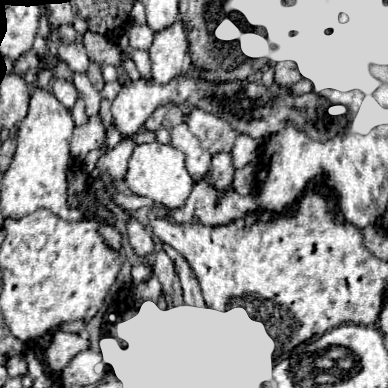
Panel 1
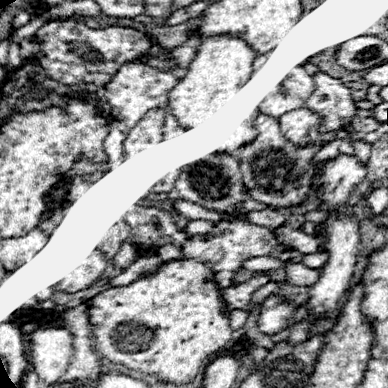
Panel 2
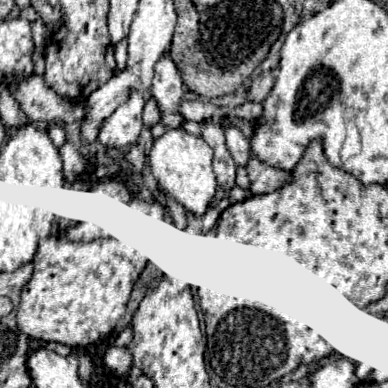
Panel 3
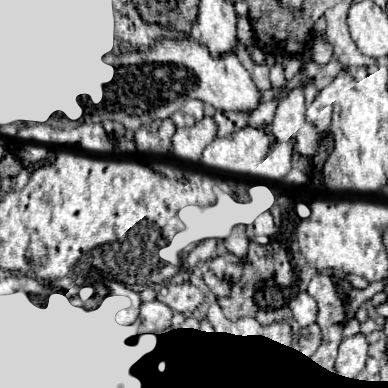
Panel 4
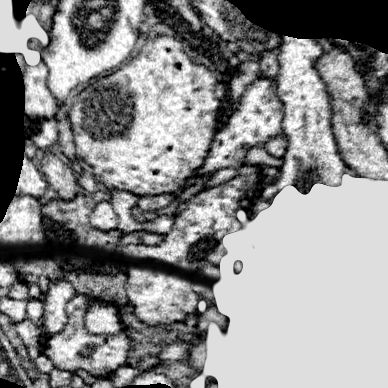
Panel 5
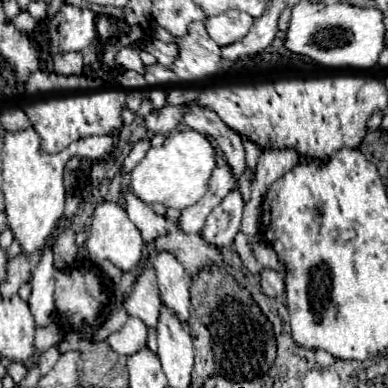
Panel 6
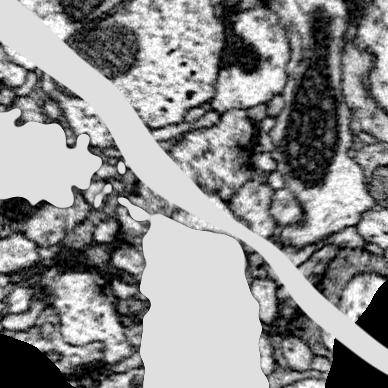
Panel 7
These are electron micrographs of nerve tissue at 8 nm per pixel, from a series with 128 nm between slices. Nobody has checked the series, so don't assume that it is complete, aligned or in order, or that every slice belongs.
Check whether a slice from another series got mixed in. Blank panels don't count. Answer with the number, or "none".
none

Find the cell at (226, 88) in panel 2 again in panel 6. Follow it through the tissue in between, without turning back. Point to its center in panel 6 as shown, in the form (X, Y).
(169, 174)

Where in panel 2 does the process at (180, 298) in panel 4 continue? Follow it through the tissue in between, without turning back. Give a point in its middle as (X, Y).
(87, 267)

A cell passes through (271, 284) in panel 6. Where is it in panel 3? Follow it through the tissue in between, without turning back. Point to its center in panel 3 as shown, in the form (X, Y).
(262, 86)

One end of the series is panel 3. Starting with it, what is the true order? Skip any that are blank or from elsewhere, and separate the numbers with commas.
3, 6, 1, 4, 7, 5, 2

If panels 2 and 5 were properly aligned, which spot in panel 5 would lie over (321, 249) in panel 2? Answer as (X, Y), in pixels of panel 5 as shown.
(300, 163)

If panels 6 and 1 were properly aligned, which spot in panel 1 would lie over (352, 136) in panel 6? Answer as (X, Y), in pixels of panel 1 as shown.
(367, 235)

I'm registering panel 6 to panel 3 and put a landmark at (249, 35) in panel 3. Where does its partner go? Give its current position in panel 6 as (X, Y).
(250, 322)

